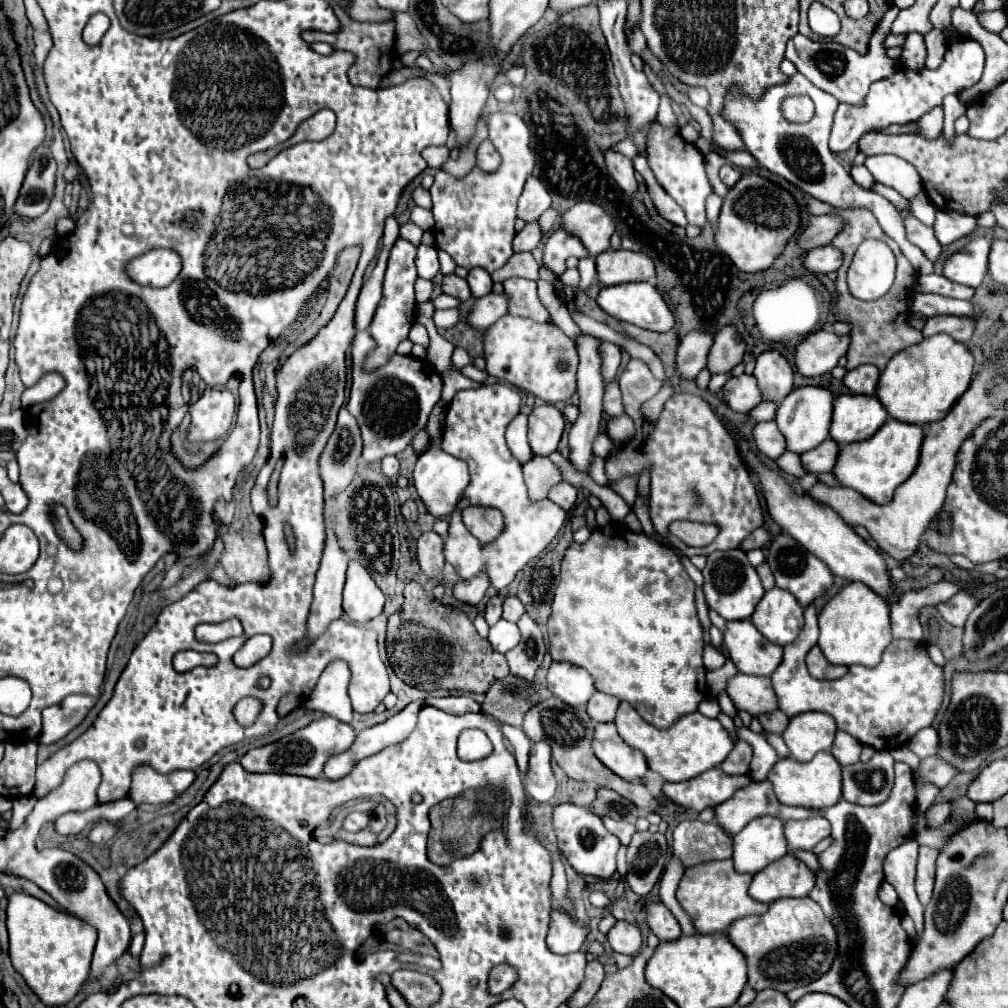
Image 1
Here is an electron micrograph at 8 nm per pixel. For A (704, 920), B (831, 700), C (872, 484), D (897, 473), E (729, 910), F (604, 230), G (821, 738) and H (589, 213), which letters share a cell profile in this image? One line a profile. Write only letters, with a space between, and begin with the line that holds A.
A E
B
C D
F H
G

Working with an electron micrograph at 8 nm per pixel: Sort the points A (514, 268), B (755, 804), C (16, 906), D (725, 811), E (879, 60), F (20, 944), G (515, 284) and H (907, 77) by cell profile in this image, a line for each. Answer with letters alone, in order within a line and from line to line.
A
B D
C F
E
G
H

